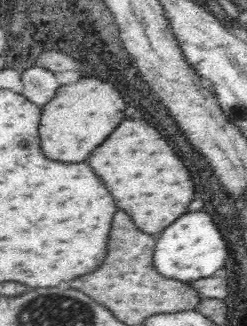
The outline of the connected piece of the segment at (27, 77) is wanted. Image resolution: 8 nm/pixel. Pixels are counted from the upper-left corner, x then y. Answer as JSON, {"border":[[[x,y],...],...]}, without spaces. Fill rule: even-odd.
{"border":[[[32,67],[22,74],[22,94],[39,106],[45,106],[61,86],[55,73],[45,68]]]}

